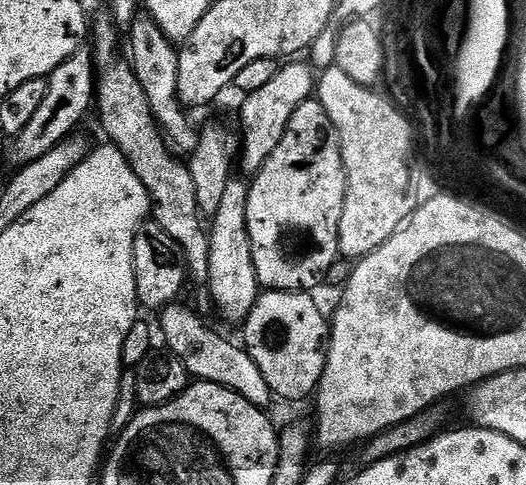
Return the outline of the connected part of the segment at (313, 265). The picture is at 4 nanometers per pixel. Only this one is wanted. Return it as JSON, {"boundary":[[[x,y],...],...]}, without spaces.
{"boundary":[[[317,99],[306,100],[296,107],[291,118],[288,119],[279,141],[275,144],[274,150],[267,156],[266,161],[259,167],[258,171],[253,174],[252,180],[254,182],[249,182],[246,191],[246,226],[248,227],[248,235],[250,236],[252,259],[256,267],[259,286],[265,287],[267,290],[313,290],[313,285],[333,267],[334,260],[339,260],[340,257],[338,251],[338,217],[335,214],[326,213],[326,209],[334,209],[334,211],[342,210],[344,199],[346,198],[346,172],[344,171],[344,163],[342,162],[342,153],[338,149],[338,143],[335,134],[332,132],[328,115]]]}

